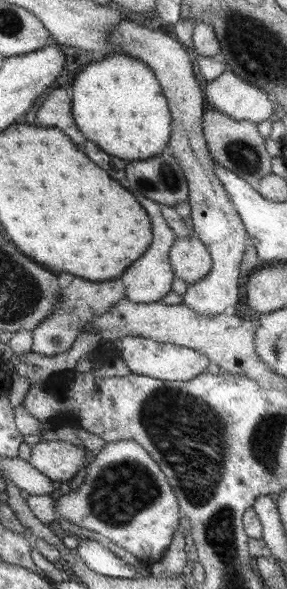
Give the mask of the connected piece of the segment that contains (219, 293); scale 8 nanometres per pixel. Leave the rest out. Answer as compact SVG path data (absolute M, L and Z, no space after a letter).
M133 21L117 22L109 30L110 51L106 55L121 53L143 61L155 73L166 96L173 118L169 147L185 173L188 200L191 206L193 236L199 238L212 257L212 270L201 281L189 285L183 295L184 306L207 317L224 314L239 301L241 264L249 242L248 232L225 186L213 172L213 158L203 132L203 94L193 73L193 64L185 47L162 28L145 26Z

